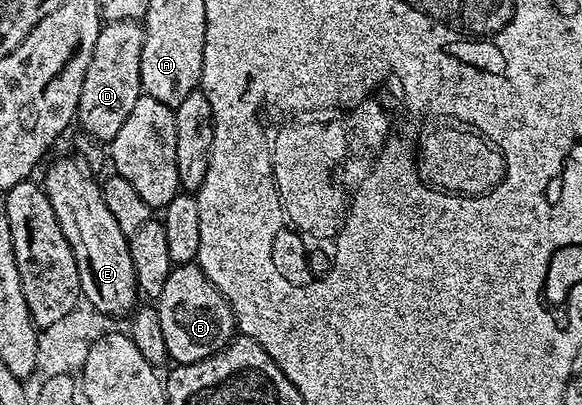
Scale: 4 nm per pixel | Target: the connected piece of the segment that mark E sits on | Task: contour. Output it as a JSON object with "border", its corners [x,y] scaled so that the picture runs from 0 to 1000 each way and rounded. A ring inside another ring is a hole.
{"border":[[[129,393],[96,395],[72,442],[72,462],[86,489],[86,509],[93,509],[93,528],[100,538],[100,558],[107,558],[107,578],[113,578],[113,598],[120,598],[120,617],[134,657],[137,728],[151,736],[184,780],[218,783],[237,751],[222,585],[210,578],[196,528],[189,528],[177,462],[149,432],[158,437]]]}

